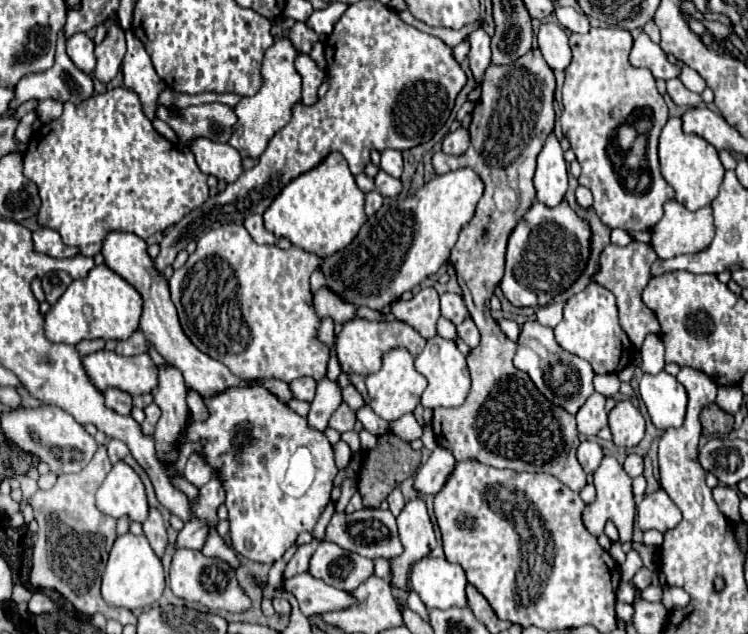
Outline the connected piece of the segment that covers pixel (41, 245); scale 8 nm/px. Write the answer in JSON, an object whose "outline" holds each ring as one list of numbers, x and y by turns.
{"outline":[[39,228,37,232,33,232,33,244,37,252,53,258,73,258,79,254,79,248,63,244,59,234,49,228]]}

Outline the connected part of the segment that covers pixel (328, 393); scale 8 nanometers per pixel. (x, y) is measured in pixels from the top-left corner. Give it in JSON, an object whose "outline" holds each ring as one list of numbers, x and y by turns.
{"outline":[[325,378,317,382,317,394,311,402,311,410,307,414,309,426,317,428,317,430,325,430,329,424,331,414,337,410,337,406,343,402,341,398,341,388,337,386,337,382]]}

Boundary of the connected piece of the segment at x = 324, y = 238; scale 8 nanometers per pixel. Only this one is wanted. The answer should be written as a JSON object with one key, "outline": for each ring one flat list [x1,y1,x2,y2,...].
{"outline":[[329,152,321,164,291,180,273,198,263,214,265,228,275,236,283,236,291,244,325,258,349,246,365,224,367,216,363,212,363,198,365,194,357,188,345,158,339,152]]}

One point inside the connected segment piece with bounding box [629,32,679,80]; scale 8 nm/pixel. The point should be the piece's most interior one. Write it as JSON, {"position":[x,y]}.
{"position":[645,54]}

